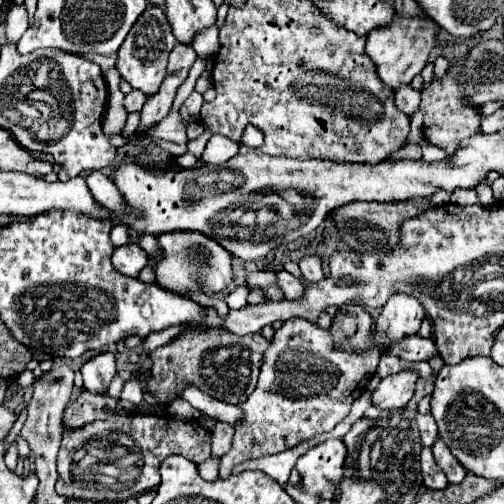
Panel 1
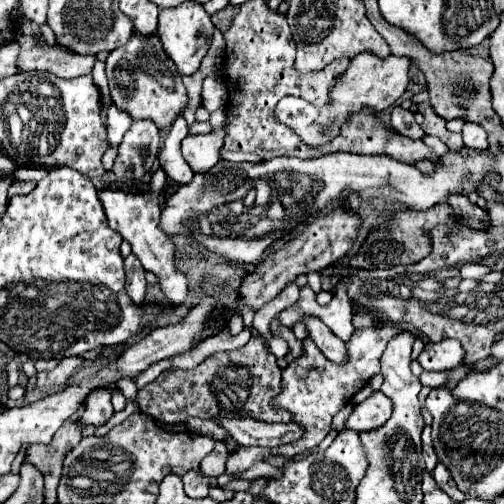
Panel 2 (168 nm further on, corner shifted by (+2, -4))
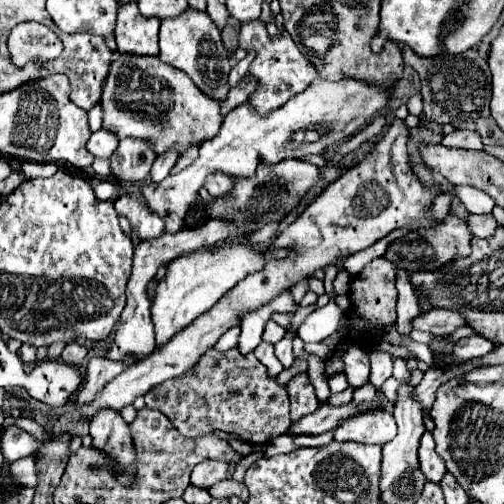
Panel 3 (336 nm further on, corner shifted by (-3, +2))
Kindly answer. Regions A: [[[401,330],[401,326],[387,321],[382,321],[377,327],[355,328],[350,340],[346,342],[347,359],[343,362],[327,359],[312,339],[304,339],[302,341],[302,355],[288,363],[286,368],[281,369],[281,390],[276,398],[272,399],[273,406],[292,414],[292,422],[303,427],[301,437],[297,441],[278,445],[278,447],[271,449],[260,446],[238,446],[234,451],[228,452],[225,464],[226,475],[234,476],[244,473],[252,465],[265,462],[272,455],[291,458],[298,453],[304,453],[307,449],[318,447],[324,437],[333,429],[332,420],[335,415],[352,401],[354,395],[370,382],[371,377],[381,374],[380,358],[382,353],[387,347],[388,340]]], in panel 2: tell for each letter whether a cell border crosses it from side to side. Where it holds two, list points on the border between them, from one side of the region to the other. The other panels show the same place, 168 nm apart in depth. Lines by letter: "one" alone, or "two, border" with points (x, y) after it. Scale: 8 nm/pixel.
A: one

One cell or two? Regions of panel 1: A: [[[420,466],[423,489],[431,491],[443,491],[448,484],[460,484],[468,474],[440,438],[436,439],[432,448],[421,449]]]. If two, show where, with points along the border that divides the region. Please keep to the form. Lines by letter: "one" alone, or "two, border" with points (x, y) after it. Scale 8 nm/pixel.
A: two, border (431, 448), (434, 461), (440, 467), (449, 483)

